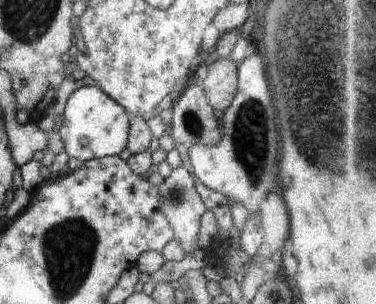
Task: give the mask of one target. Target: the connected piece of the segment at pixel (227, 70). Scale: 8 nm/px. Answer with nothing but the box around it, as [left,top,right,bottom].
[203,58,238,112]

